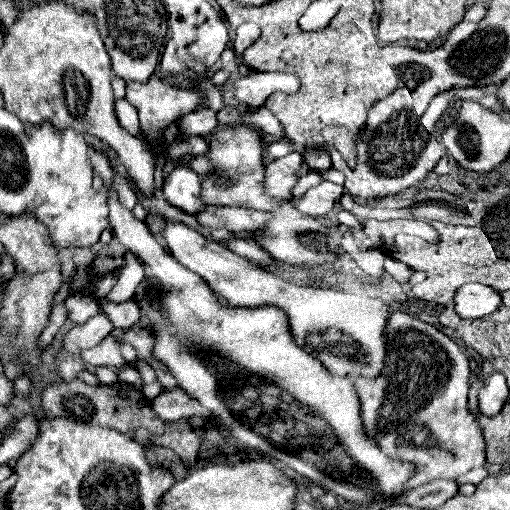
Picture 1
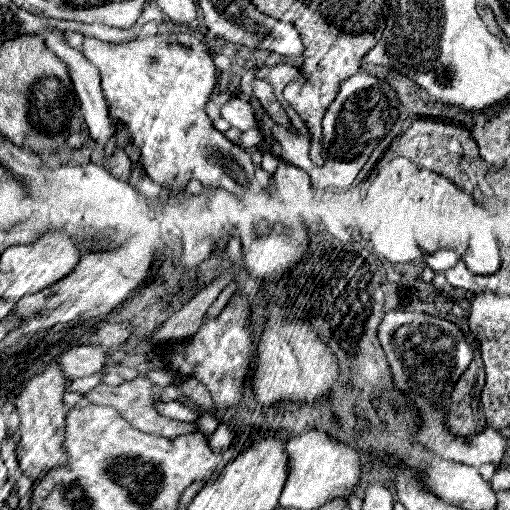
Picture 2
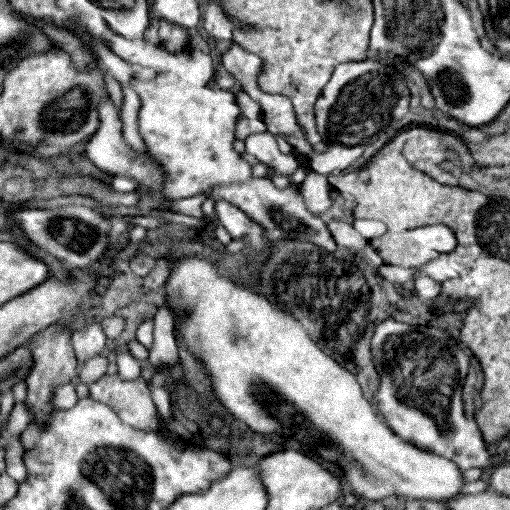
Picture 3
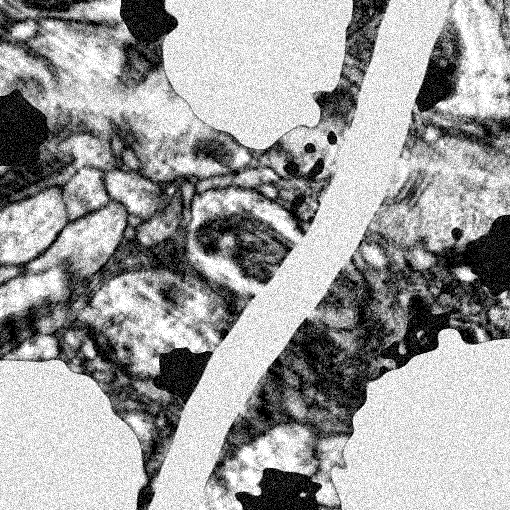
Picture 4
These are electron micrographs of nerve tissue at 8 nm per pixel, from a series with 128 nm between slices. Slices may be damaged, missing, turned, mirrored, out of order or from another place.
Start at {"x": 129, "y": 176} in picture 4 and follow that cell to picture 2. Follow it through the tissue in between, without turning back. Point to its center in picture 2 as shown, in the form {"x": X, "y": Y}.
{"x": 93, "y": 184}

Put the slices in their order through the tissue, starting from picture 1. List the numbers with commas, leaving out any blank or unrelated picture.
1, 3, 2, 4

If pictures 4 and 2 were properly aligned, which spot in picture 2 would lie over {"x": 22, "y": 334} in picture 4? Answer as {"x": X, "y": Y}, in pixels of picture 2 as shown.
{"x": 51, "y": 354}

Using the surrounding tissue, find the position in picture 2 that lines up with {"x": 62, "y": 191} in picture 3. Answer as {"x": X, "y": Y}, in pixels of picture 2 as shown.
{"x": 68, "y": 192}

